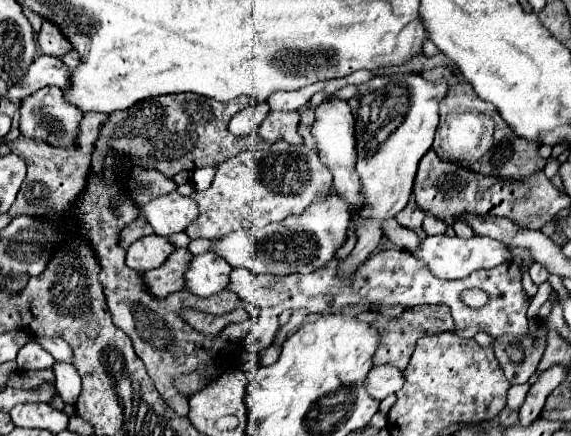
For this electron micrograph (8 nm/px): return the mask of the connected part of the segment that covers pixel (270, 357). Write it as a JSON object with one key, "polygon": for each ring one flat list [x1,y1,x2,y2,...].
{"polygon":[[273,342,267,349,260,352,262,366,270,366,279,359,281,348]]}

